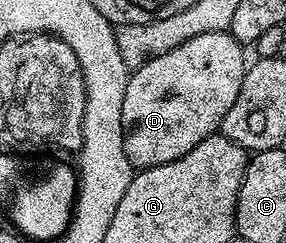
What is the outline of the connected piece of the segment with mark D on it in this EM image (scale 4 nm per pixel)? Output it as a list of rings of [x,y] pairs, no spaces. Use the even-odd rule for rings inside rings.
[[[229,32],[199,34],[197,38],[187,38],[181,46],[175,46],[175,50],[167,50],[167,54],[159,54],[159,58],[151,58],[151,62],[132,69],[127,94],[123,94],[123,130],[126,156],[134,169],[144,170],[175,162],[183,158],[183,154],[195,150],[203,138],[220,129],[227,110],[231,110],[239,94],[239,86],[243,86],[247,67],[244,51],[241,41]]]

